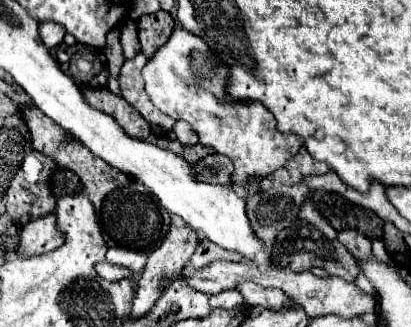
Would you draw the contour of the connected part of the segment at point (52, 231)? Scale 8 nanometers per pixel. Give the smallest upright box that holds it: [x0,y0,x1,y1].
[18,214,64,258]

